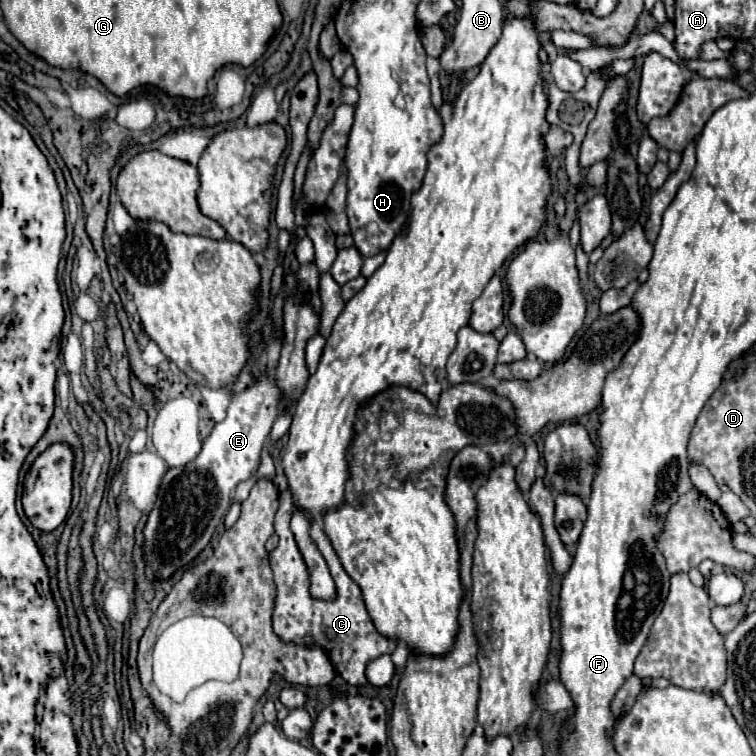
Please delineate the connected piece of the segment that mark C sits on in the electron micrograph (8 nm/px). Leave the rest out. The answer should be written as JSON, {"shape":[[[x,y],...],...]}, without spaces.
{"shape":[[[287,489],[280,495],[279,508],[274,520],[275,533],[279,535],[279,545],[271,553],[271,569],[273,569],[273,577],[275,577],[275,585],[277,585],[273,629],[287,643],[293,641],[293,643],[303,643],[303,645],[319,645],[333,661],[337,673],[347,683],[365,685],[367,679],[363,673],[365,673],[367,661],[377,659],[385,653],[393,653],[397,643],[383,637],[381,633],[377,633],[377,629],[365,609],[365,603],[363,603],[357,583],[345,573],[335,549],[331,547],[331,541],[327,539],[327,535],[323,535],[323,529],[319,523],[311,525],[311,539],[315,539],[319,551],[327,559],[329,571],[337,585],[337,599],[333,599],[331,603],[311,599],[311,595],[307,591],[307,567],[303,563],[303,557],[299,555],[297,543],[289,529],[293,511],[295,511],[295,505],[293,505],[291,492]]]}

